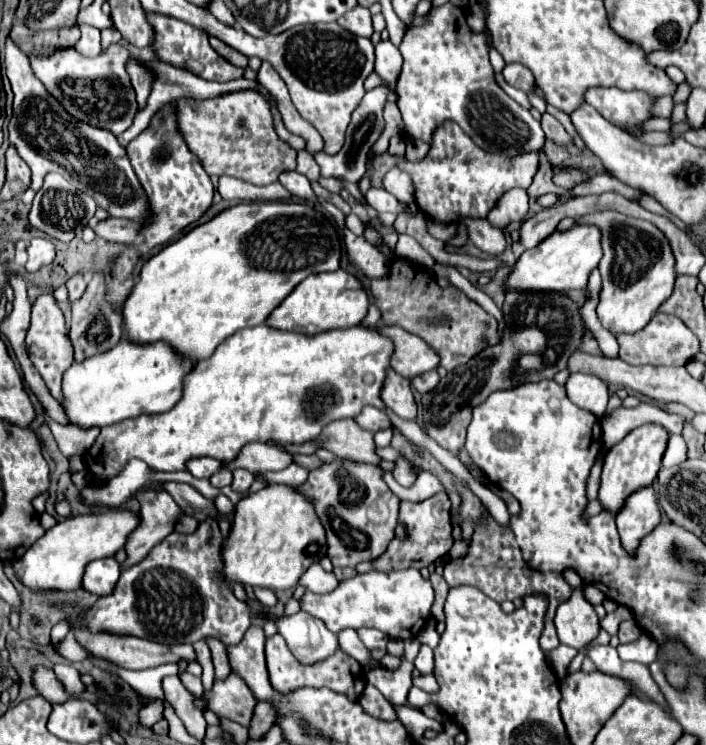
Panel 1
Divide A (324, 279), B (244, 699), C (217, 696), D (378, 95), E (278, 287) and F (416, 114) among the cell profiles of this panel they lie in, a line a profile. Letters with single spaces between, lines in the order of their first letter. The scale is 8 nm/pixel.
A
B C
D
E
F

